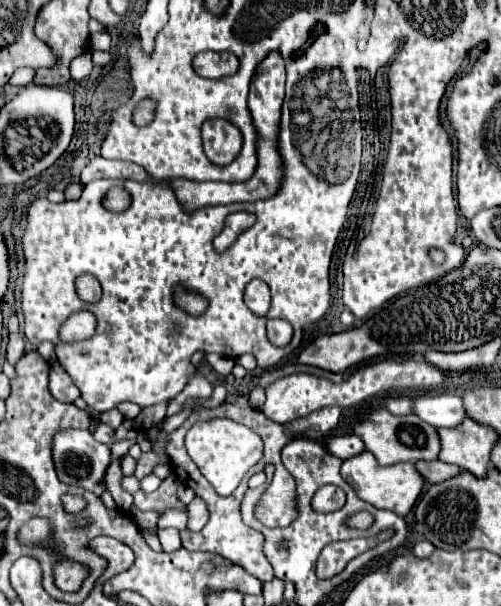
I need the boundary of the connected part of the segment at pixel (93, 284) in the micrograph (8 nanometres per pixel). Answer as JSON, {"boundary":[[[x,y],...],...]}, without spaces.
{"boundary":[[[79,275],[75,281],[75,291],[81,301],[97,303],[101,299],[101,285],[93,275]]]}

